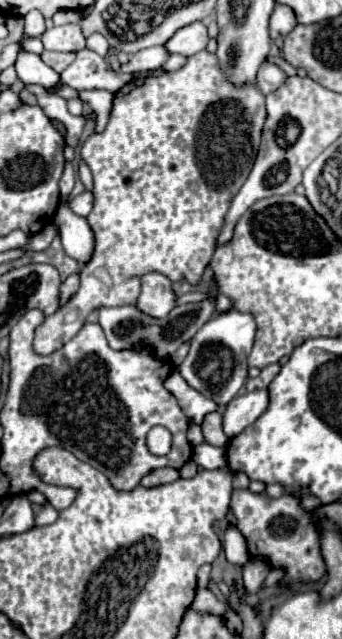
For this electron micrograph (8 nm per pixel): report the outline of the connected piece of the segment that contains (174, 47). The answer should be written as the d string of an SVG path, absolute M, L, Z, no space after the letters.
M192 23L192 25L180 29L166 43L166 47L168 47L170 53L180 53L184 57L206 49L206 45L208 45L208 29L206 29L204 23Z

